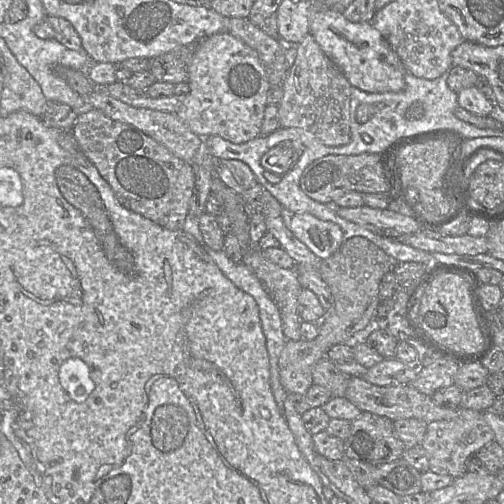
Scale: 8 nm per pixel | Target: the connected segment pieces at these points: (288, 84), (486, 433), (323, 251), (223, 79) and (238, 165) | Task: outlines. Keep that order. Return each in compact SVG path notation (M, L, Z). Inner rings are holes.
M308 33L297 45L296 59L282 85L283 97L278 105L280 127L306 129L327 146L348 144L351 140L351 87L343 72Z
M459 407L456 418L433 421L427 425L421 446L426 451L431 472L457 478L467 472L467 458L494 440L494 433L485 422L483 412Z
M310 213L286 214L286 219L293 235L321 260L330 257L344 242L343 232L334 222L320 220Z
M229 32L217 33L196 44L188 73L190 91L181 98L181 105L175 113L193 133L200 137L220 136L236 144L245 143L261 135L267 93L271 85L266 77L266 67L256 51Z
M213 156L213 177L214 175L238 195L257 183L250 167L237 159L220 159Z

